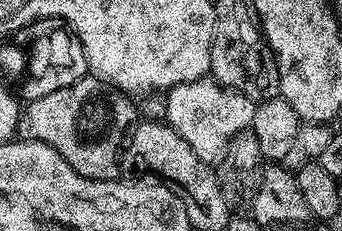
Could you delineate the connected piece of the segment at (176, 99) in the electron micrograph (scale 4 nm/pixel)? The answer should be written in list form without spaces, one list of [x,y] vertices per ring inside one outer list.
[[[208,75],[196,81],[178,83],[167,90],[165,97],[168,97],[164,101],[164,109],[168,112],[167,124],[178,131],[186,143],[190,143],[194,155],[205,163],[220,161],[234,137],[251,126],[257,106],[257,102],[246,95],[224,88]]]

